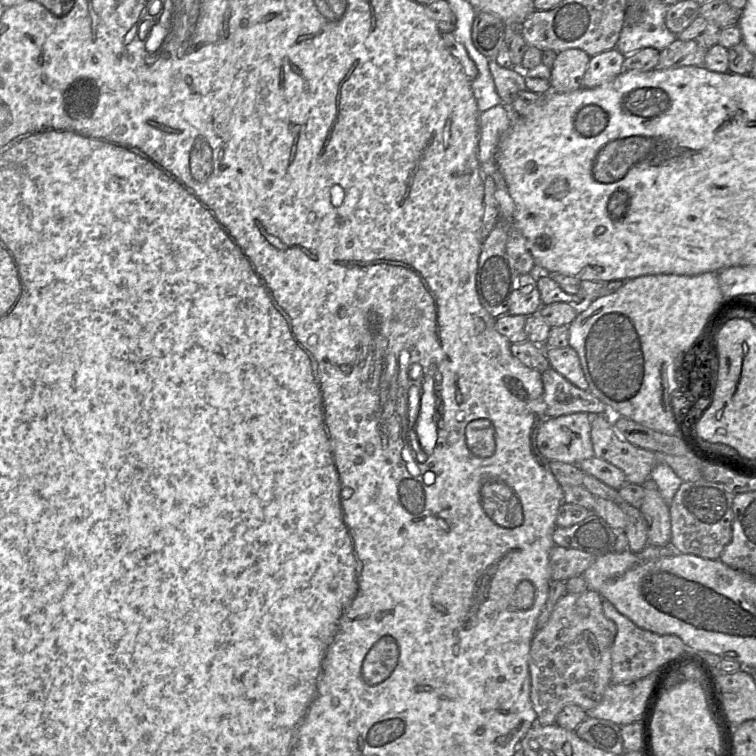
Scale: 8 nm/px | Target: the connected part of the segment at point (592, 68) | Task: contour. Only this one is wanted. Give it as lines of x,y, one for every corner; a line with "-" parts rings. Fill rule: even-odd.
616,48
592,56
582,86
587,89
596,88
613,80
623,72
624,58

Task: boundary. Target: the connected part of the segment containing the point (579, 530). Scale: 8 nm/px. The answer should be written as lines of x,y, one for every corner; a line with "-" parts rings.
594,513
570,527
556,527
553,532
555,545
577,549
596,557
614,551
616,531

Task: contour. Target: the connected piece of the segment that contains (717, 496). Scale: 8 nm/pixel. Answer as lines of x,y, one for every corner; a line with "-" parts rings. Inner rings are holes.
703,477
696,482
683,482
669,506
671,521
670,547
682,554
696,555
710,560
719,559
725,546
732,538
734,496
735,494
727,491
722,484
709,482

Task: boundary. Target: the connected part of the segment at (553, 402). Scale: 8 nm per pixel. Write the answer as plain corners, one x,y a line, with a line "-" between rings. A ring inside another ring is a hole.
552,368
541,373
546,417
573,413
611,414
608,407
588,390
579,389

